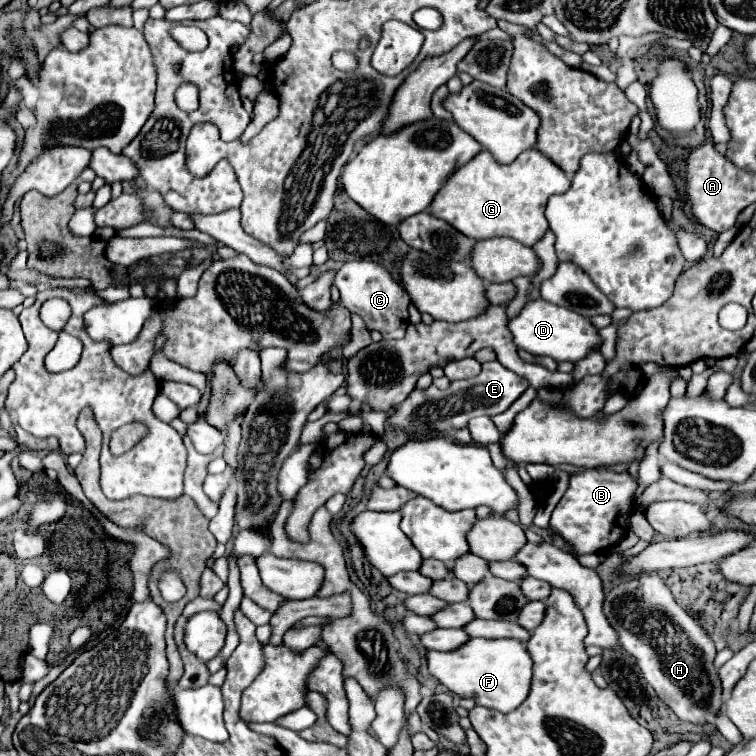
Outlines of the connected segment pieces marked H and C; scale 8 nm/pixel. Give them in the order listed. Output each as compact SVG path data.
M656 576L622 580L604 598L604 614L616 630L620 644L632 654L654 692L668 704L680 720L704 724L712 722L722 706L718 670L712 666L716 656L714 642L672 598L666 584Z
M368 260L348 262L336 272L334 282L340 290L340 304L346 306L352 314L362 316L368 330L378 330L386 340L396 340L406 334L410 300L408 294L400 288L400 284L390 276L386 268Z

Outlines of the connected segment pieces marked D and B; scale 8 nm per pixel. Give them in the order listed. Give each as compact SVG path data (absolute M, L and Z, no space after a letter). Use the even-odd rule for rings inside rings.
M542 298L526 302L522 312L508 320L508 330L512 334L512 342L518 348L522 348L530 354L536 354L536 356L550 356L554 360L576 362L576 360L582 360L594 346L602 344L598 330L590 324L588 318L584 318L568 308L550 304Z
M584 470L580 474L572 474L566 494L552 512L550 526L572 546L576 554L610 550L628 530L636 488L638 482L630 474L614 474L604 470Z

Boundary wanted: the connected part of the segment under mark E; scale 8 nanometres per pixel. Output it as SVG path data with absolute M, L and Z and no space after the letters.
M498 360L486 362L476 378L452 382L448 390L438 390L436 386L430 386L426 390L414 390L388 422L394 428L402 428L410 438L426 438L426 428L436 434L442 432L444 436L448 434L448 430L460 430L468 426L468 420L474 416L496 416L504 412L526 388L528 382L522 376L516 376L512 370L504 368Z

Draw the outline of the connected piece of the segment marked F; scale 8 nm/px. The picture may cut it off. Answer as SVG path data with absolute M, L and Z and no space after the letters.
M472 638L452 652L426 652L428 672L460 698L472 698L476 704L496 708L500 712L516 710L528 696L532 678L532 658L528 650L514 638Z

